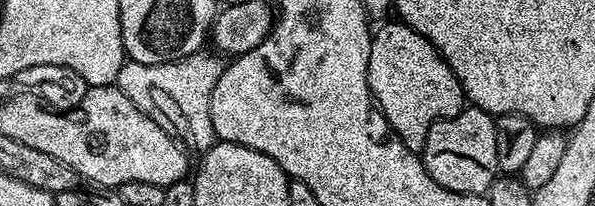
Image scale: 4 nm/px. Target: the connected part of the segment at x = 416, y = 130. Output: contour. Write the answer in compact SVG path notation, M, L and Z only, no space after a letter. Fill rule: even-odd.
M394 22L374 32L367 80L371 98L387 123L408 149L419 153L423 150L429 129L436 121L457 117L457 113L463 111L465 96L453 69L449 69L438 49L406 23Z

